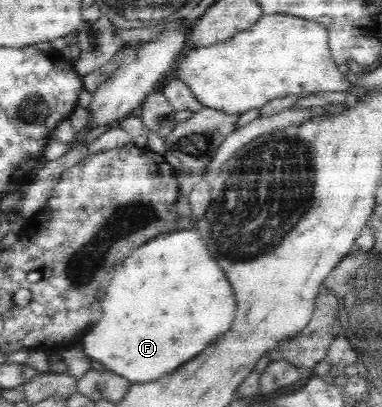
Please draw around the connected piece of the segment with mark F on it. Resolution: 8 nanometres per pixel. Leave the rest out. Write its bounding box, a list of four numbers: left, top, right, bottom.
[83,229,236,382]

